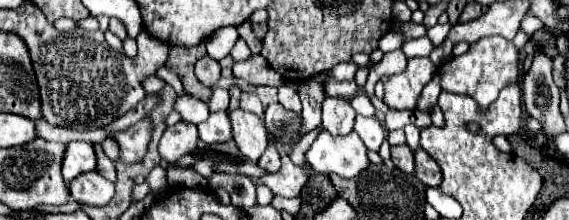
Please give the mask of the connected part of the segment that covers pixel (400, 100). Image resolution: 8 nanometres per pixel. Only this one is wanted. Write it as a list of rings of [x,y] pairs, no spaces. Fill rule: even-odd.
[[[415,57],[407,61],[407,69],[403,73],[393,75],[385,83],[385,103],[391,109],[415,109],[417,99],[423,87],[431,81],[437,67],[431,65],[429,57]]]

